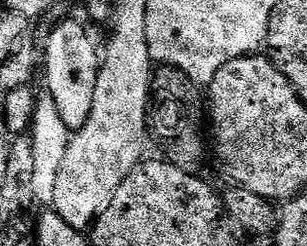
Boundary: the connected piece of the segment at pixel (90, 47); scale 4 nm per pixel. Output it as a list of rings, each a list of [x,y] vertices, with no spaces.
[[[61,21],[49,33],[49,42],[43,45],[43,69],[45,65],[45,85],[47,96],[55,99],[55,107],[59,111],[59,115],[63,119],[63,123],[67,123],[67,127],[71,131],[79,130],[83,127],[83,123],[87,123],[87,119],[91,115],[91,103],[95,103],[95,83],[99,79],[99,71],[101,70],[102,58],[99,56],[99,45],[89,38],[89,33],[77,21]]]

